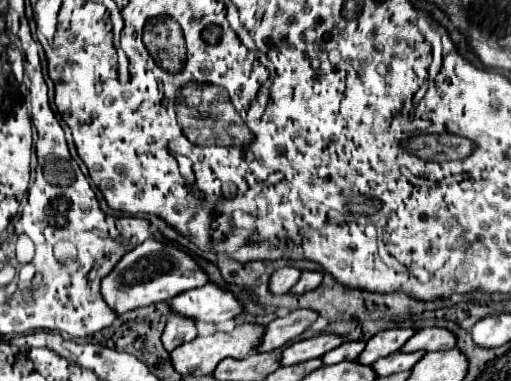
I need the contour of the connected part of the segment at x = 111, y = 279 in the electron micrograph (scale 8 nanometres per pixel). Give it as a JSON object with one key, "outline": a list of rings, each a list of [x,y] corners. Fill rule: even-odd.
{"outline":[[[149,238],[131,252],[127,252],[115,264],[115,268],[101,280],[101,296],[105,304],[119,316],[141,306],[171,300],[173,296],[177,296],[177,292],[199,288],[203,284],[207,284],[207,274],[187,252]]]}

